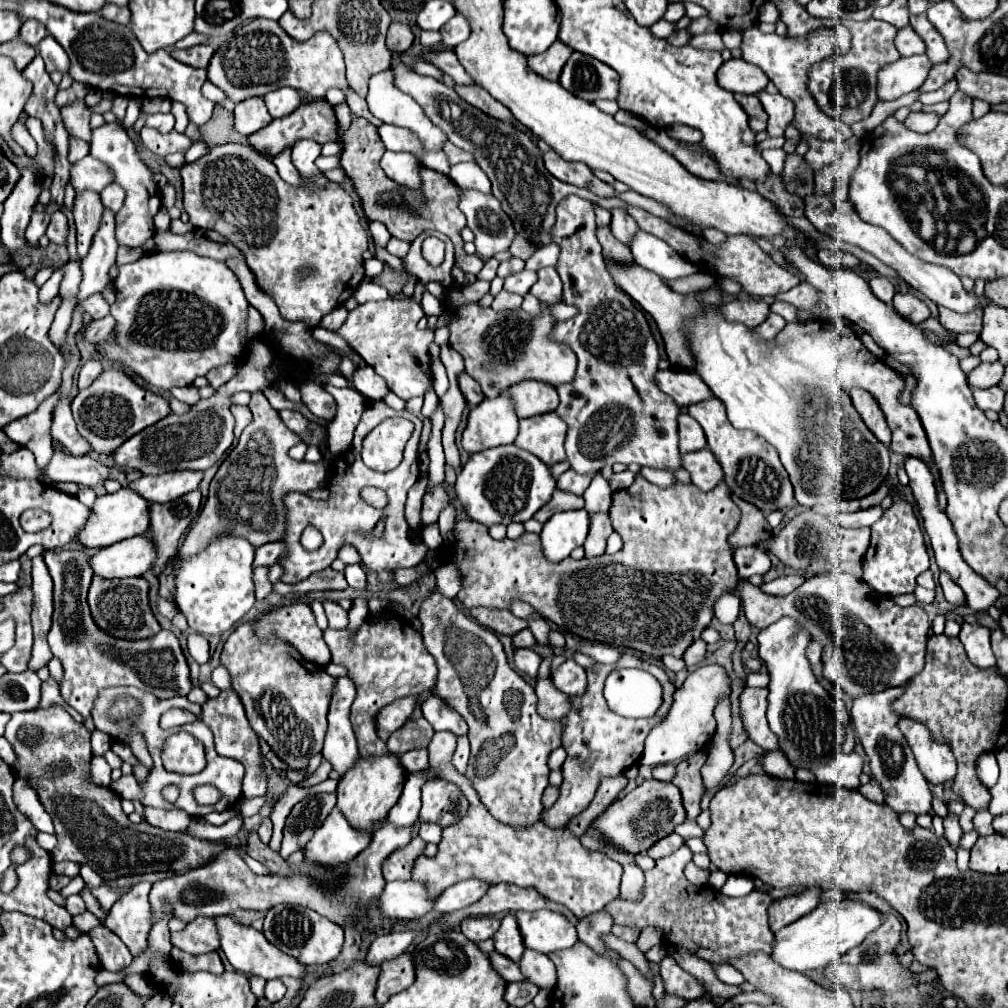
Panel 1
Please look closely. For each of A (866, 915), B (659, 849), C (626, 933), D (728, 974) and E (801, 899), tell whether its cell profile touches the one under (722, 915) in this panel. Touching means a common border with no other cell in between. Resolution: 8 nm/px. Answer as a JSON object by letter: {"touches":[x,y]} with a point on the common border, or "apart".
{"A":{"touches":[772,943]},"B":{"touches":[670,853]},"C":{"touches":[627,925]},"D":{"touches":[719,962]},"E":{"touches":[768,918]}}

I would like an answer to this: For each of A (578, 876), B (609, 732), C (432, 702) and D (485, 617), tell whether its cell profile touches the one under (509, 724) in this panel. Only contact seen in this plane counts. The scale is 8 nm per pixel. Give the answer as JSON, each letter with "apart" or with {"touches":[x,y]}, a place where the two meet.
{"A":{"touches":[489,811]},"B":{"touches":[562,731]},"C":{"touches":[453,709]},"D":{"touches":[480,623]}}

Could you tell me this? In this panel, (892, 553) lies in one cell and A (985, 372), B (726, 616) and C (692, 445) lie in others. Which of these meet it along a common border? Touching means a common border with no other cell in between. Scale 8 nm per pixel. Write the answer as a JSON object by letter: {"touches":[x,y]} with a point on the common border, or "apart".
{"A":"apart","B":"apart","C":"apart"}

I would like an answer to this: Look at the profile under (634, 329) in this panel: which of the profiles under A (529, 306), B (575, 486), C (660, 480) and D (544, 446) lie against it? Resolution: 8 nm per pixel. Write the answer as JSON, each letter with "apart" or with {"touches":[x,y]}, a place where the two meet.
{"A":"apart","B":{"touches":[583,473]},"C":{"touches":[658,469]},"D":{"touches":[565,434]}}

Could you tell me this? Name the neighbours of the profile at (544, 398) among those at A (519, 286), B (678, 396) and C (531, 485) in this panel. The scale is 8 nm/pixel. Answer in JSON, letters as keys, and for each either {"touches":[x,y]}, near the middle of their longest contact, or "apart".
{"A":"apart","B":"apart","C":"apart"}

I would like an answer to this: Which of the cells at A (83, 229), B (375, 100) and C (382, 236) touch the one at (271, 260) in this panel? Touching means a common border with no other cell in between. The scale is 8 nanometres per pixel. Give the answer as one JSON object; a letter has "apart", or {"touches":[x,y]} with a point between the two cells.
{"A":"apart","B":"apart","C":{"touches":[368,233]}}

